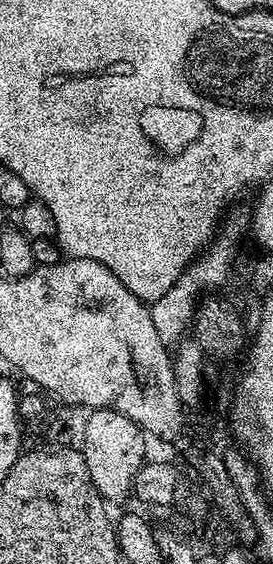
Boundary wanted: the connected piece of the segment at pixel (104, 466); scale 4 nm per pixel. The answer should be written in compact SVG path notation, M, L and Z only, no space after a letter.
M92 409L87 415L89 416L83 426L81 443L85 468L89 468L89 476L103 501L111 504L114 503L115 490L123 490L126 486L128 489L131 461L146 452L149 438L142 427L119 411Z

